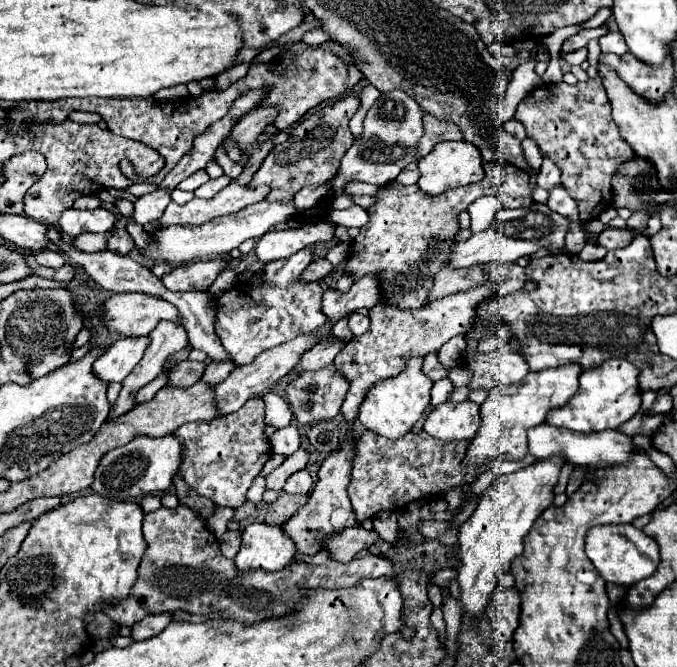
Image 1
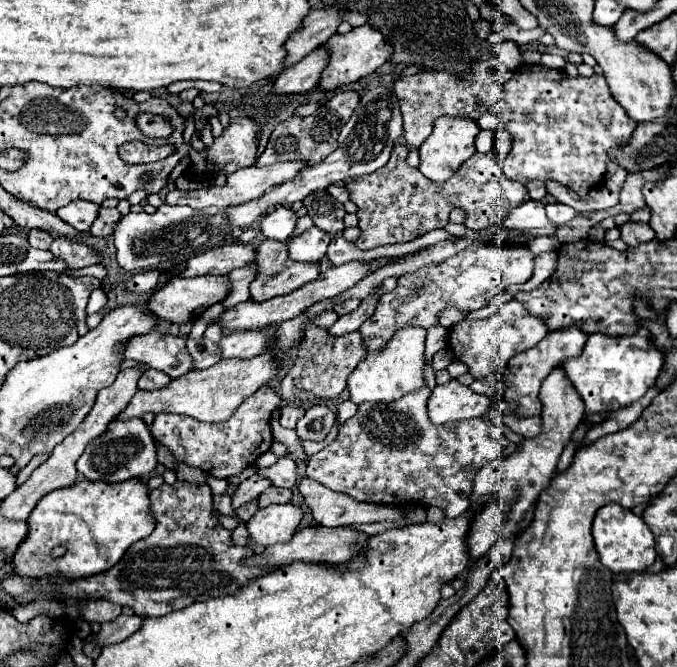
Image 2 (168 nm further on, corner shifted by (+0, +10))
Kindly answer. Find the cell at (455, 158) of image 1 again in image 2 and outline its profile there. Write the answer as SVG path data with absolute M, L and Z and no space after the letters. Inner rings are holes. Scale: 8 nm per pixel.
M438 117L434 121L434 129L428 135L428 139L420 145L420 171L422 175L426 175L432 181L446 181L448 177L452 177L452 173L468 159L472 157L472 153L476 153L474 147L474 139L478 135L480 127L474 119L468 117Z

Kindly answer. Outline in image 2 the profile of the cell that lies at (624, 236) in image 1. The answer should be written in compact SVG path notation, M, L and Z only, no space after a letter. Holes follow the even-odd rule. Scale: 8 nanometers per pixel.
M628 221L628 223L624 223L620 227L620 233L622 233L620 239L626 245L630 245L630 247L634 247L638 243L648 243L648 241L656 239L656 233L652 231L652 227L644 225L644 223L632 223L632 221Z

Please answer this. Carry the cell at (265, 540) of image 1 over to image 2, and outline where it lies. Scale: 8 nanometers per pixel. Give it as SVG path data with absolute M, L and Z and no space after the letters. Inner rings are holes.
M292 503L270 505L266 509L258 509L256 515L246 523L250 537L258 545L274 545L290 541L296 527L300 525L302 511Z

